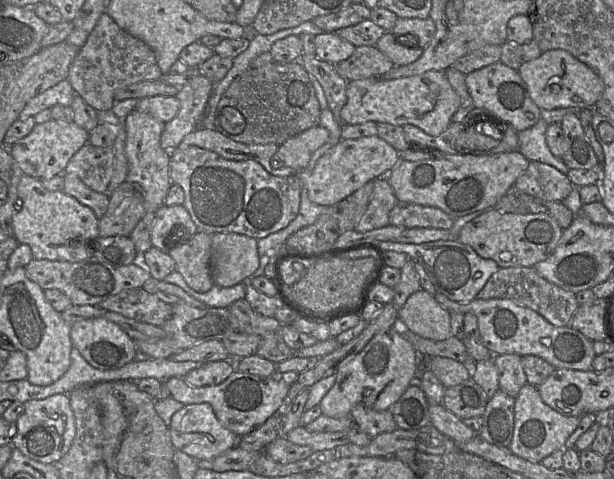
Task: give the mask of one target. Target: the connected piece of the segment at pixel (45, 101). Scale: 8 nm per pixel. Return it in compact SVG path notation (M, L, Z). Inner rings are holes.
M65 79L31 99L20 112L18 119L34 117L44 109L51 109L54 105L71 106L75 95L79 94L73 89L69 80Z

